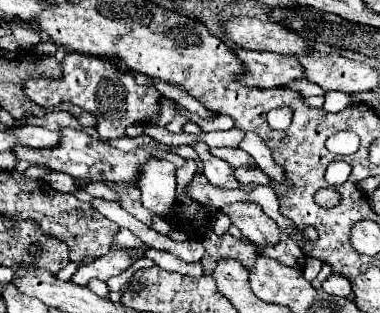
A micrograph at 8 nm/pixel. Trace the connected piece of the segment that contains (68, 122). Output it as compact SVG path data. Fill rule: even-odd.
M50 111L44 117L26 117L22 121L18 121L20 125L40 125L46 129L64 129L64 127L72 127L72 129L80 129L76 117L72 117L66 111Z

